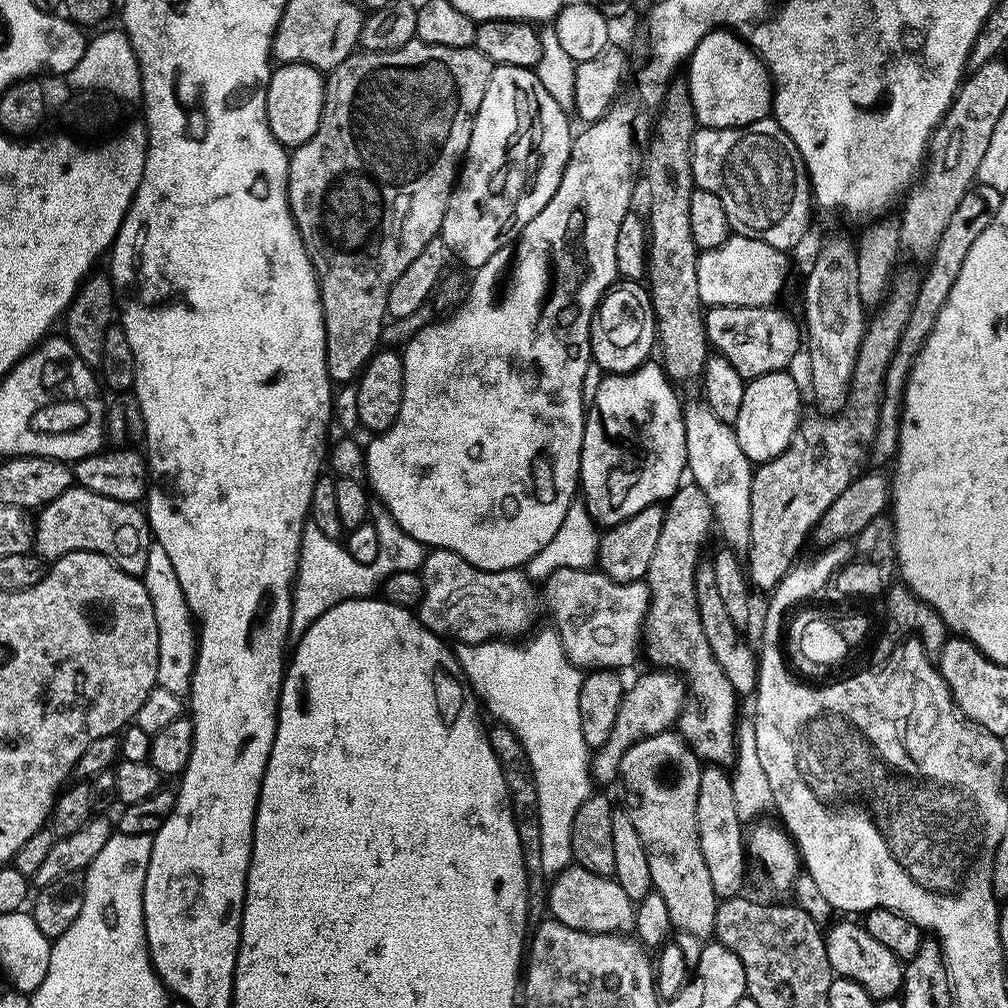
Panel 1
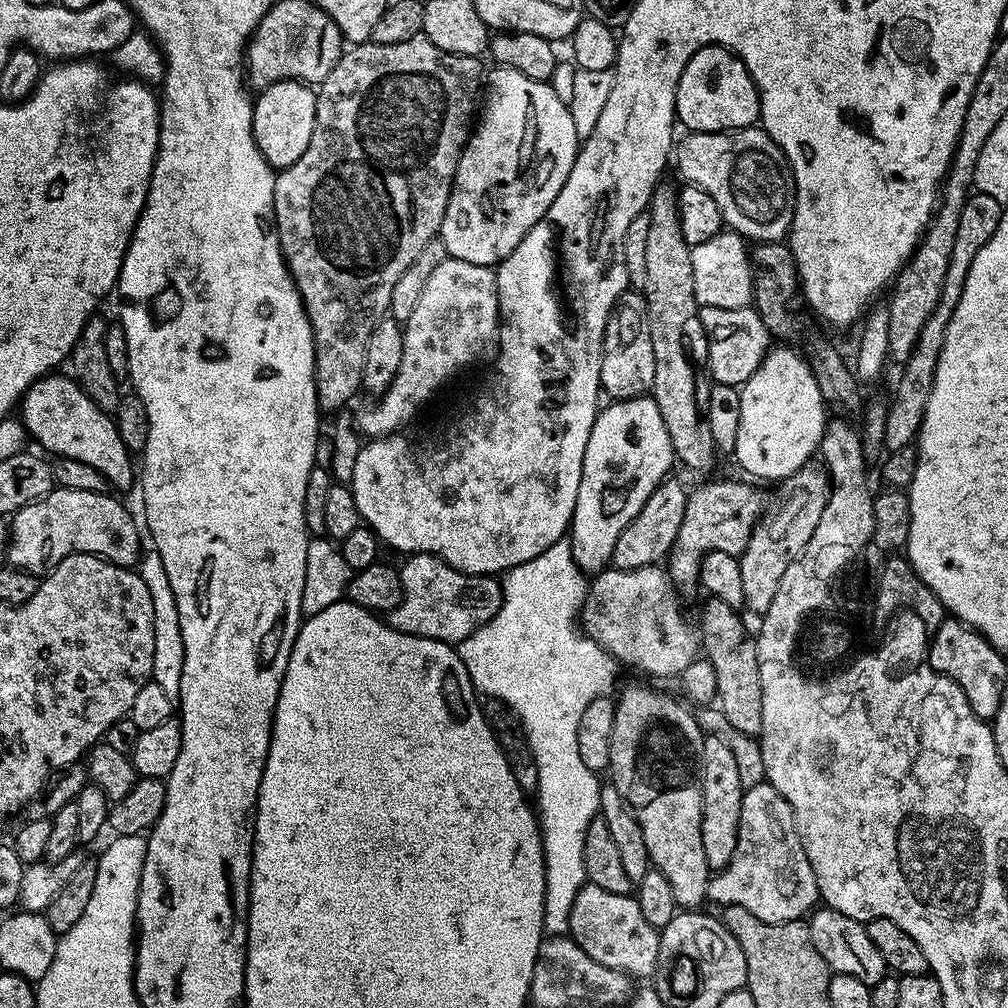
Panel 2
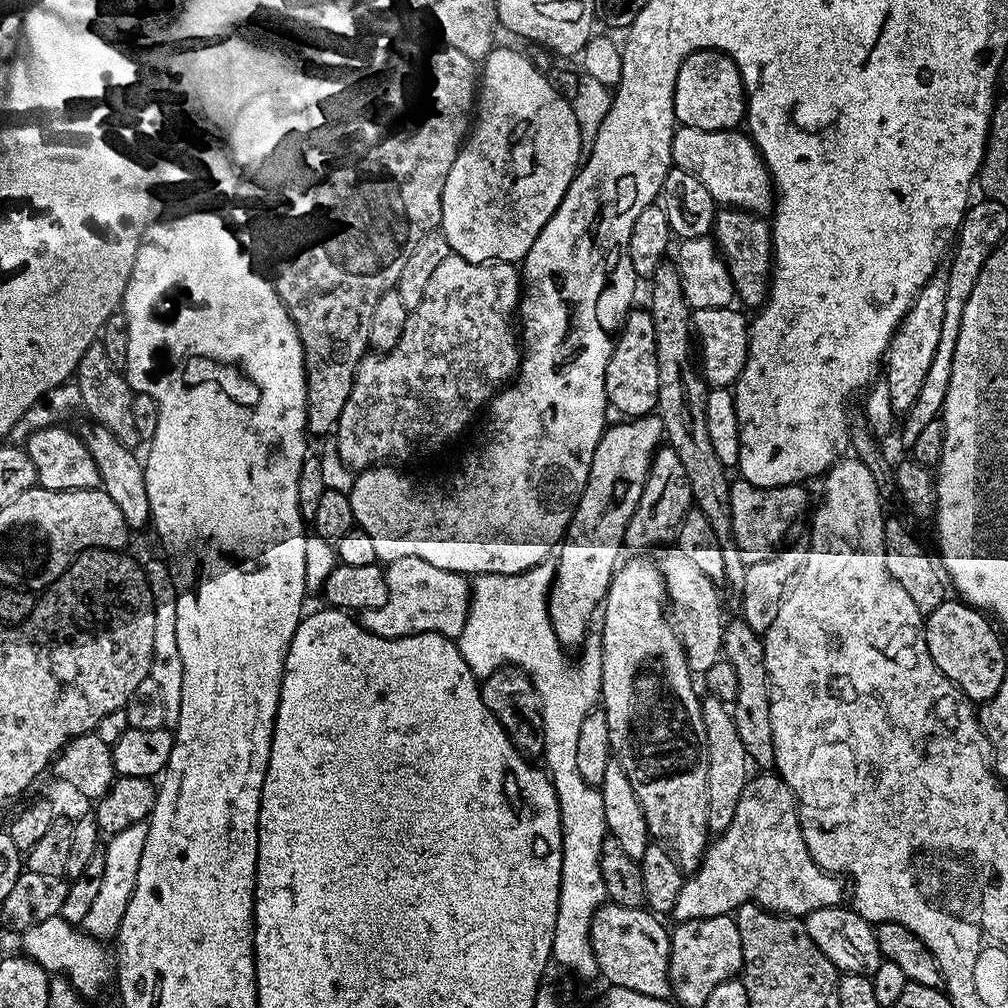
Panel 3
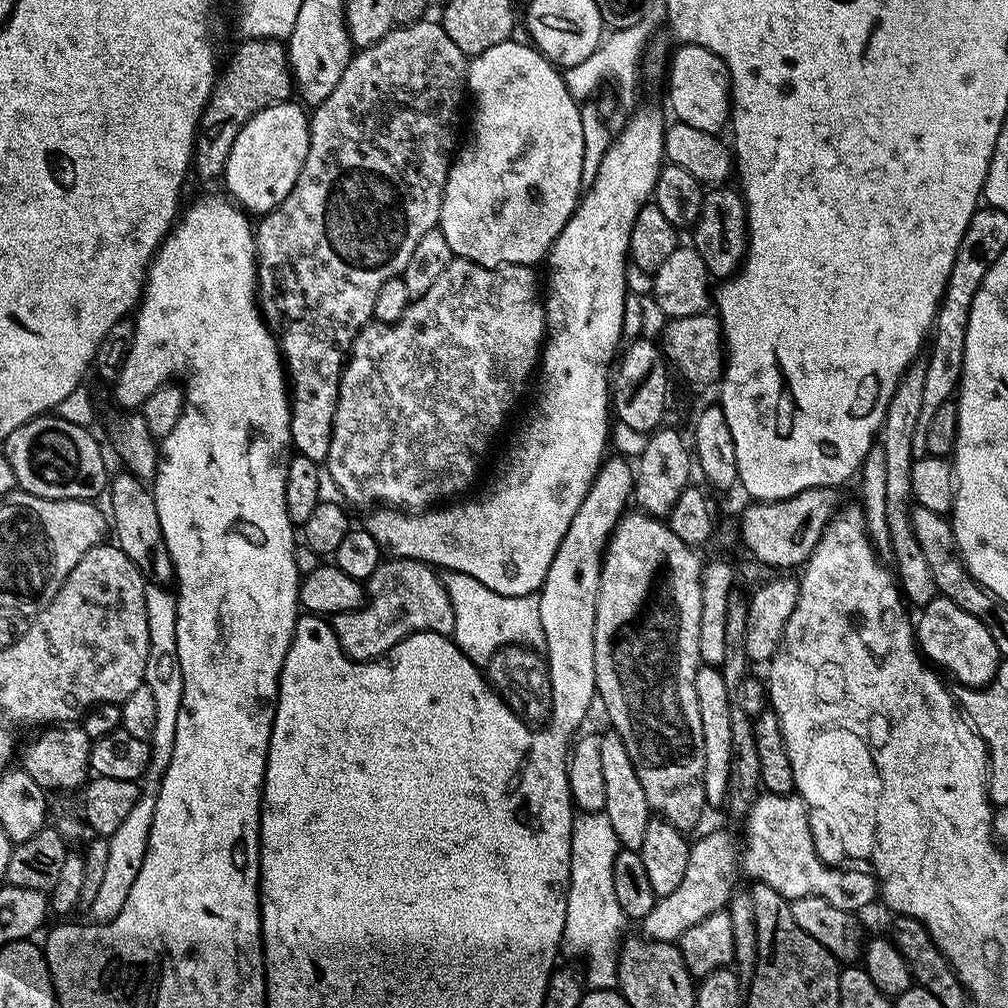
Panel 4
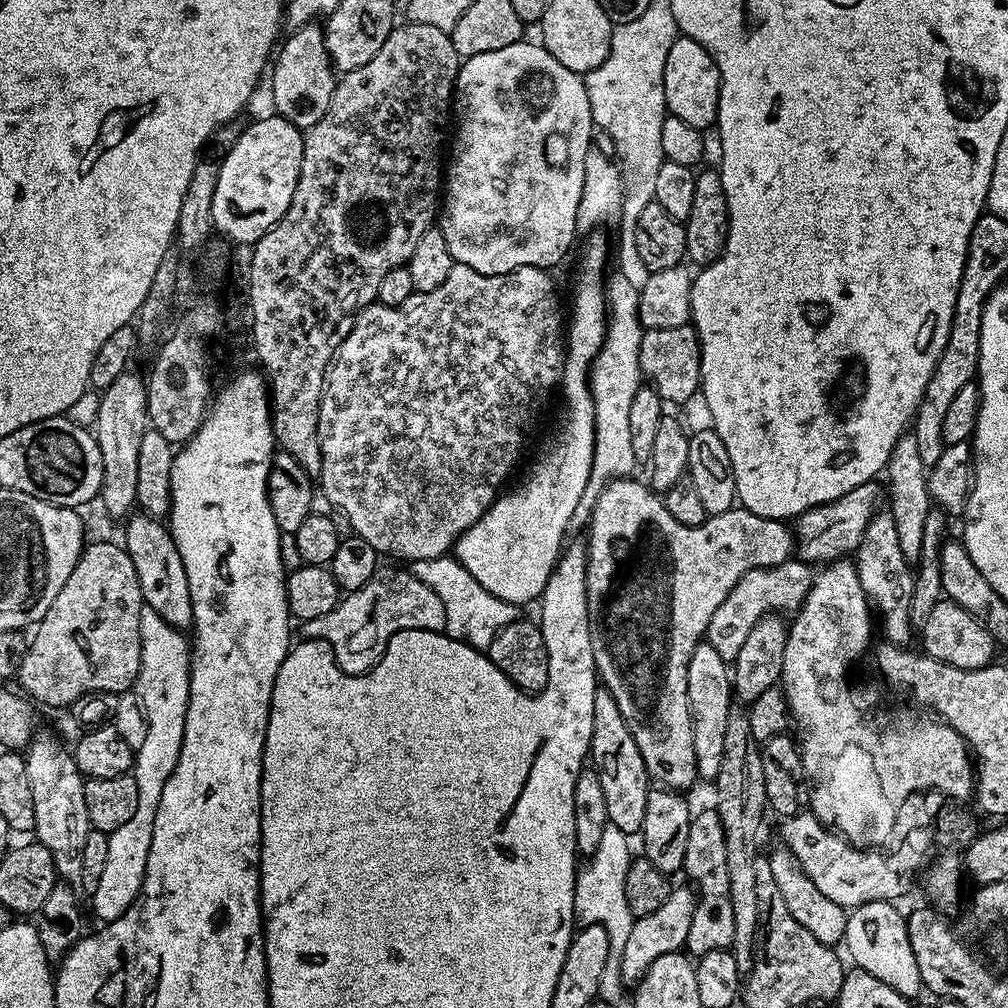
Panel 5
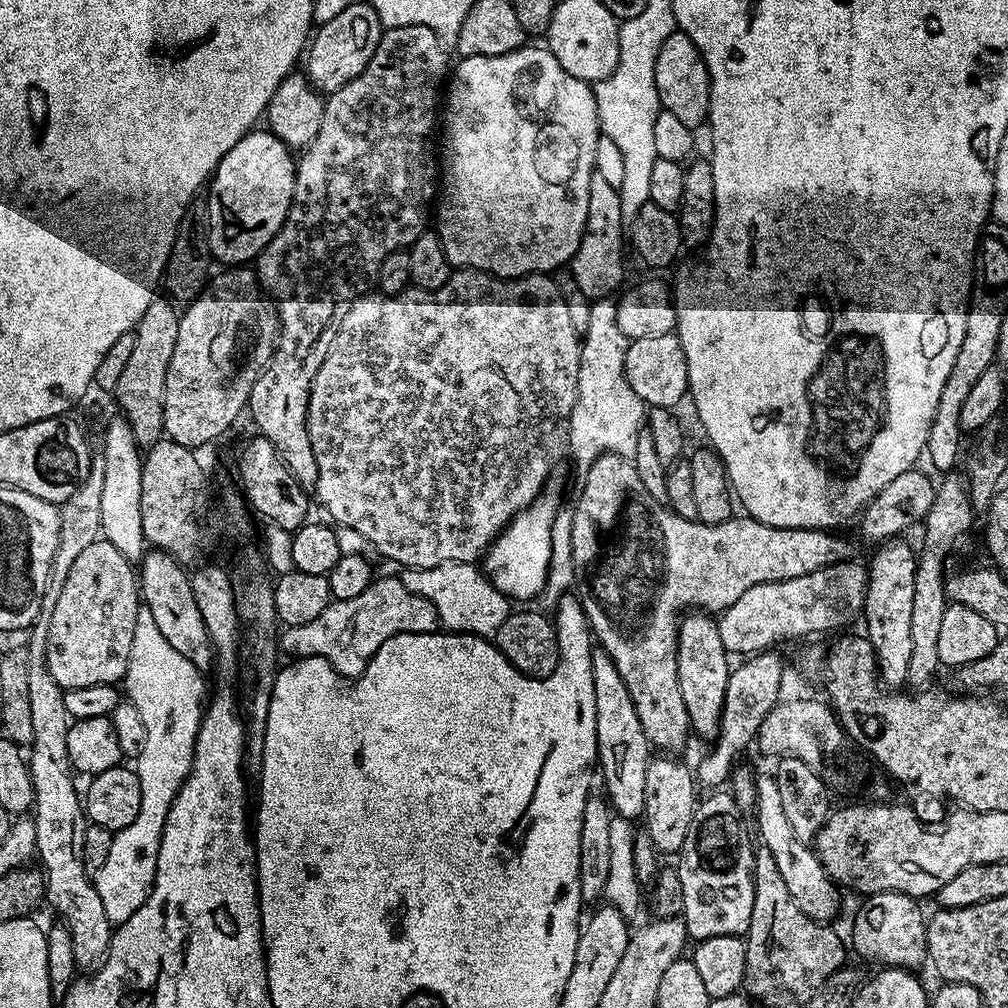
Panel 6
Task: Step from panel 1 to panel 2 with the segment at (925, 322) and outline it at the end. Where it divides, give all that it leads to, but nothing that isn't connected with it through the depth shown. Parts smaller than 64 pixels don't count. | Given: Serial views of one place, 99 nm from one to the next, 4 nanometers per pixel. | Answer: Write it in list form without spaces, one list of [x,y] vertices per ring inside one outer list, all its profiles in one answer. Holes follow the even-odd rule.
[[[973,191],[962,206],[962,214],[958,218],[958,234],[954,237],[954,254],[950,254],[950,270],[946,270],[946,282],[942,286],[942,294],[938,298],[938,304],[934,306],[932,316],[926,318],[926,326],[922,326],[922,334],[918,334],[918,342],[910,358],[902,365],[901,372],[904,373],[896,384],[896,397],[891,397],[888,405],[884,447],[889,453],[909,447],[920,435],[922,418],[926,414],[926,402],[934,382],[934,370],[938,366],[946,326],[958,306],[958,298],[962,298],[966,274],[970,274],[970,266],[974,266],[974,258],[978,258],[978,250],[982,250],[982,246],[990,242],[994,230],[998,230],[998,222],[1005,210],[1005,205],[990,198],[990,194],[982,194],[978,191]]]

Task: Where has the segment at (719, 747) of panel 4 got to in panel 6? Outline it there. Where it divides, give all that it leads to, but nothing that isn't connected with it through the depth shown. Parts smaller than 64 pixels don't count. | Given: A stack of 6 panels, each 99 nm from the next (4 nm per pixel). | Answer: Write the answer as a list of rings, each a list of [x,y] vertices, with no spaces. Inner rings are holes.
[[[696,610],[680,621],[678,642],[678,690],[682,690],[682,702],[686,702],[686,714],[691,731],[707,742],[715,741],[720,732],[720,715],[726,698],[726,682],[730,671],[730,653],[722,646],[720,625],[711,615]]]

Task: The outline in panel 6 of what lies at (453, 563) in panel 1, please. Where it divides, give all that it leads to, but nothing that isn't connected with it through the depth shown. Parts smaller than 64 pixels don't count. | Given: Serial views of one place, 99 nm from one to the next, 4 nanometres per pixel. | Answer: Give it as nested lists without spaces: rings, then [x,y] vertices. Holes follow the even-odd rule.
[[[399,575],[373,579],[362,594],[345,600],[333,600],[314,618],[302,626],[285,627],[278,636],[281,653],[289,652],[289,657],[320,656],[341,676],[355,678],[361,676],[370,658],[386,642],[386,638],[398,634],[426,634],[441,627],[438,610],[422,594],[408,590]]]

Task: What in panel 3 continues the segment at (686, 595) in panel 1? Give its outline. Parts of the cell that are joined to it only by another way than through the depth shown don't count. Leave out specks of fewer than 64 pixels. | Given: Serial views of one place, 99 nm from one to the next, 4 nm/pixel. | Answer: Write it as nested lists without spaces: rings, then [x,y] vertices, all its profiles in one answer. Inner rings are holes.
[[[743,478],[730,483],[730,522],[732,540],[747,565],[768,560],[785,543],[788,527],[799,518],[808,504],[808,492],[803,483],[783,484],[777,488],[754,486]]]

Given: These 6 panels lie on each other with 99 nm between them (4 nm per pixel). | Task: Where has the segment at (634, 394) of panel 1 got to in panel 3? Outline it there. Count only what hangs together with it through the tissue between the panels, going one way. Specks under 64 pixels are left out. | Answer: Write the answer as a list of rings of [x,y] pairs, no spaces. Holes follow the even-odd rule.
[[[659,415],[637,416],[625,419],[624,424],[605,427],[602,438],[594,450],[594,462],[590,462],[590,474],[586,478],[586,486],[582,490],[582,498],[574,510],[572,520],[568,523],[568,530],[564,533],[562,543],[558,548],[560,560],[555,561],[556,579],[553,581],[551,595],[554,597],[554,623],[556,637],[565,646],[583,645],[585,636],[590,631],[588,623],[592,615],[597,615],[603,605],[608,587],[616,574],[620,552],[624,548],[624,531],[642,498],[642,490],[646,486],[648,471],[652,465],[652,455],[662,444],[664,424]]]

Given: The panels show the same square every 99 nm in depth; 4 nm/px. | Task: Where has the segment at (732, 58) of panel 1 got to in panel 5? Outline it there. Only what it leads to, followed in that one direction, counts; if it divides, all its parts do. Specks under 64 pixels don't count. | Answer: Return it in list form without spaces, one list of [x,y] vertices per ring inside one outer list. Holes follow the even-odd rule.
[[[677,35],[674,46],[670,46],[670,54],[666,54],[666,70],[664,71],[664,93],[668,115],[686,122],[686,126],[697,130],[705,130],[717,123],[716,115],[720,109],[720,71],[702,46],[690,37]]]

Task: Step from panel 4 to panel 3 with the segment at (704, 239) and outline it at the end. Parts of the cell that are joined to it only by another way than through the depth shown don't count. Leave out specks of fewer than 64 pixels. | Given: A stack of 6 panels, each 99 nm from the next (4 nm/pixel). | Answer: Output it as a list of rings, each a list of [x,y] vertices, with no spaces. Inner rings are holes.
[[[721,207],[712,224],[714,237],[720,256],[728,268],[732,279],[732,291],[737,301],[745,304],[745,309],[759,309],[768,299],[769,280],[774,267],[772,259],[772,226],[763,215],[743,212],[741,208]]]

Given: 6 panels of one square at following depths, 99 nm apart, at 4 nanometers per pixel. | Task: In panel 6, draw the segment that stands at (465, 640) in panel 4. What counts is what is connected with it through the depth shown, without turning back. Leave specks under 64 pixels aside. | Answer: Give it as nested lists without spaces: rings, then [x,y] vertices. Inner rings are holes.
[[[442,563],[430,568],[403,568],[400,581],[414,594],[422,594],[438,610],[441,625],[450,632],[467,632],[473,636],[495,637],[498,626],[506,622],[510,601],[493,586],[476,564]]]

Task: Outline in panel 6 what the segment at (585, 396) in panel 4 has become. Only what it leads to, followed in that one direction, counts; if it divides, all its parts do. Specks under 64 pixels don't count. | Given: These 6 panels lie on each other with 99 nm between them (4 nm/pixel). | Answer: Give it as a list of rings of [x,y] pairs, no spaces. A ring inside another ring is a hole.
[[[556,478],[549,479],[540,497],[529,508],[523,508],[500,535],[493,540],[482,557],[482,571],[488,581],[495,586],[509,601],[528,600],[531,596],[539,597],[548,582],[550,566],[550,526],[559,512],[562,497],[560,484]]]

